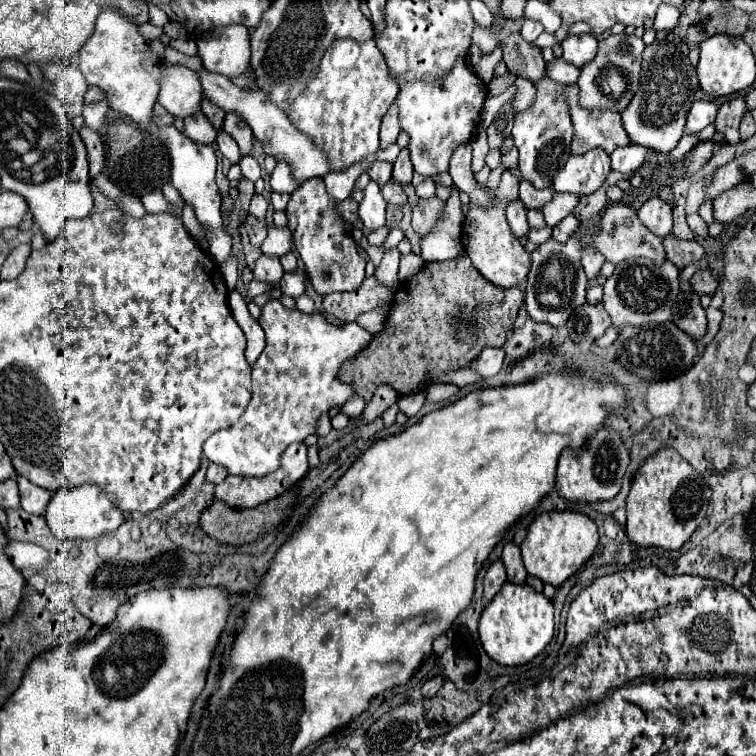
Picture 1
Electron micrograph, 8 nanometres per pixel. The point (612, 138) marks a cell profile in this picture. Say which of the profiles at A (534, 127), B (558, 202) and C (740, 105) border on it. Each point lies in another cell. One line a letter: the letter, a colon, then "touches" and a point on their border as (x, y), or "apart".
A: touches (570, 117)
B: apart
C: apart

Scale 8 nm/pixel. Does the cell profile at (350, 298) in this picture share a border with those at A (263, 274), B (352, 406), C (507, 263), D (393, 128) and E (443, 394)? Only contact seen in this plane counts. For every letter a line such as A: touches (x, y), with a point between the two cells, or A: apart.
A: apart
B: apart
C: apart
D: apart
E: apart

